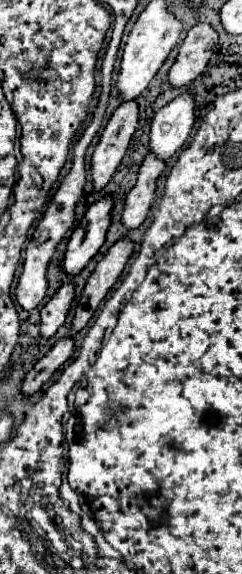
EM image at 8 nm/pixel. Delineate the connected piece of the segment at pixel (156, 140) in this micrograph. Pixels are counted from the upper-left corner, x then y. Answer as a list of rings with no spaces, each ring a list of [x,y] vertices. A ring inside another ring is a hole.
[[[184,93],[162,107],[150,129],[150,153],[162,161],[168,161],[188,139],[194,123],[194,99],[190,93]]]

